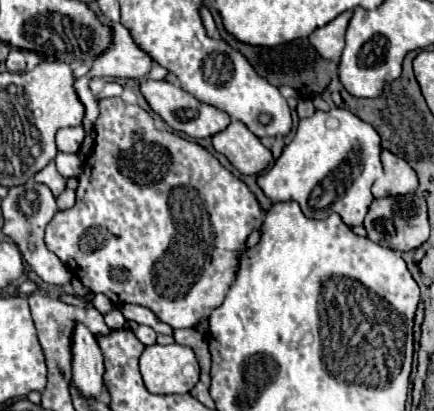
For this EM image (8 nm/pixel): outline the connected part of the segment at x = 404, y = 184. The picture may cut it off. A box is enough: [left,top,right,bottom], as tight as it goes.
[372,150,418,198]

